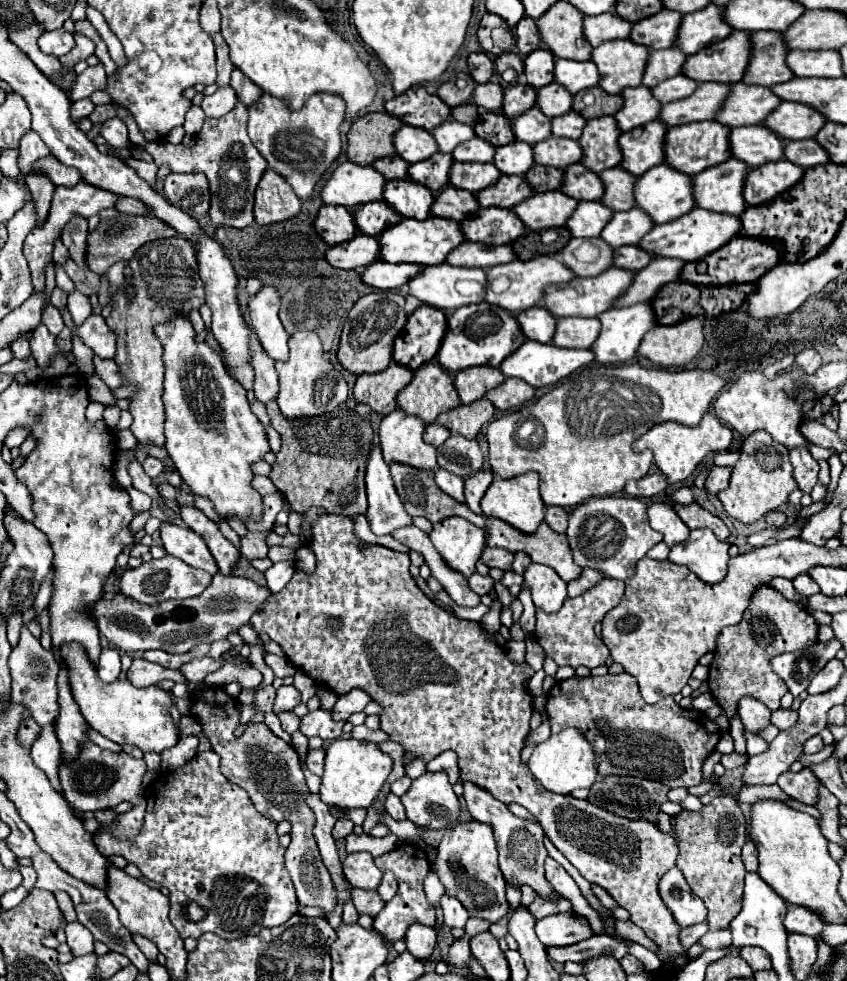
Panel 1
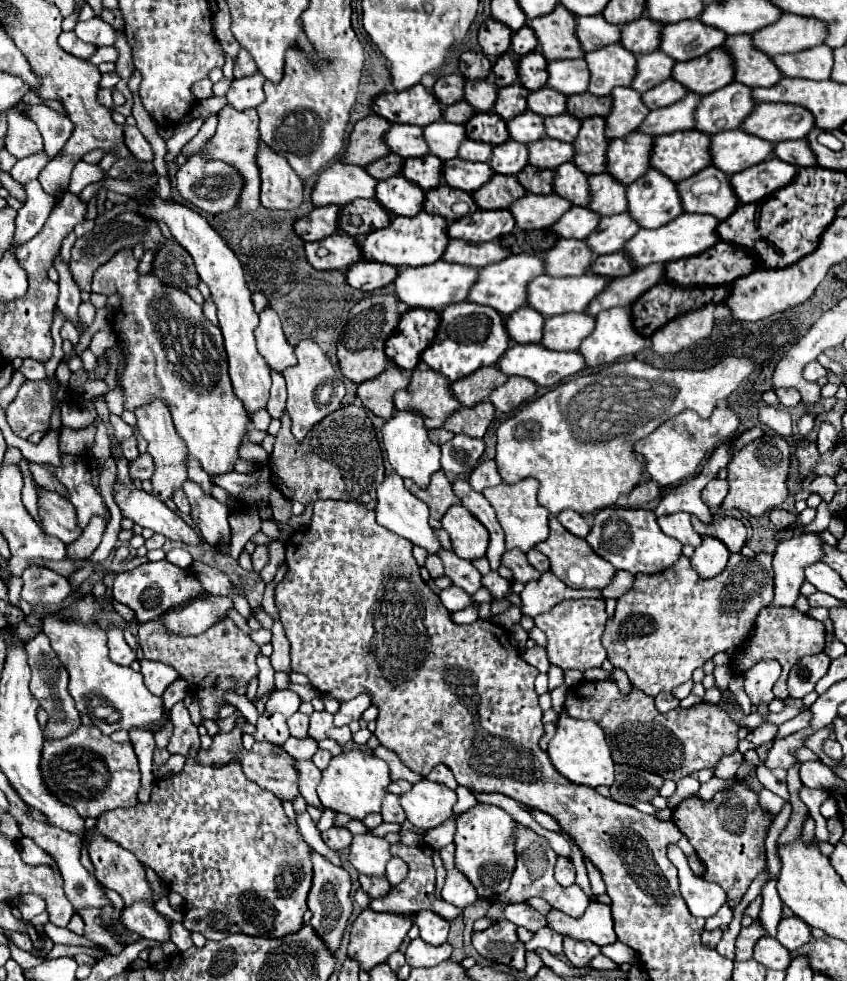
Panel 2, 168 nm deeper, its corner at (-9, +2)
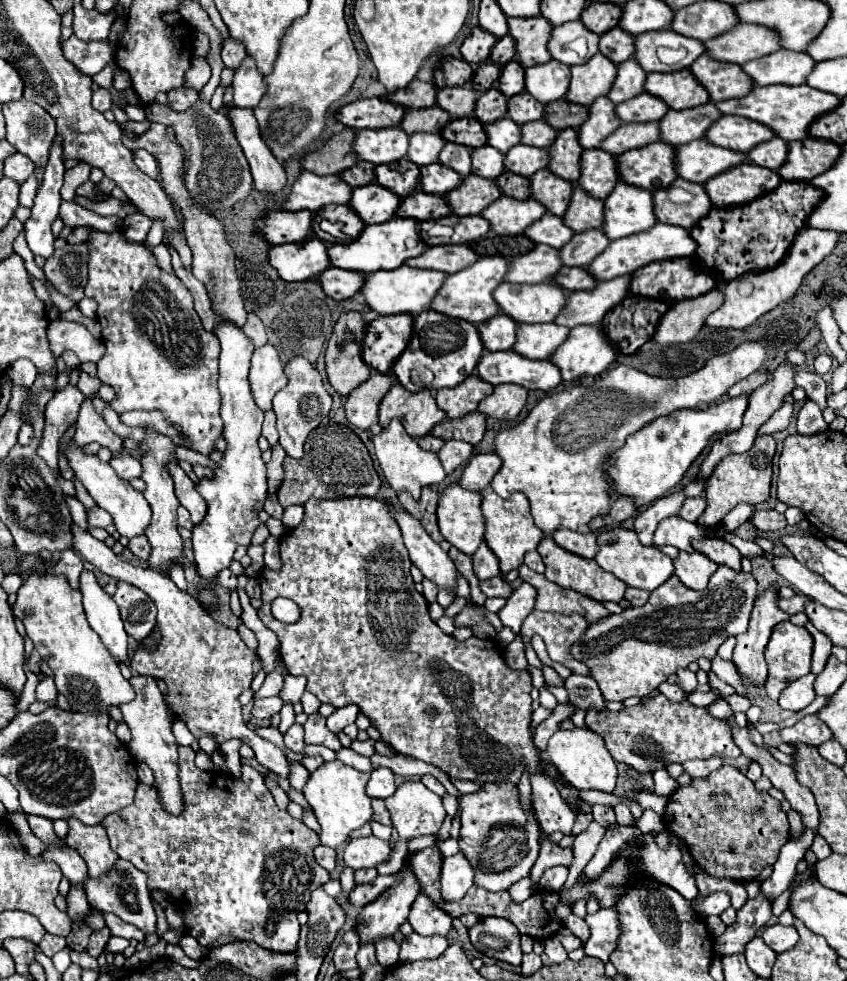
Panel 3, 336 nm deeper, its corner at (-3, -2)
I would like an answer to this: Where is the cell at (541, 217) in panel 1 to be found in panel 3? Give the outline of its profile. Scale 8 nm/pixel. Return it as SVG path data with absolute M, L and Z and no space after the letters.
M501 195L497 201L481 211L481 217L489 221L491 231L497 235L519 235L545 213L547 211L543 211L543 207L535 199L517 201Z

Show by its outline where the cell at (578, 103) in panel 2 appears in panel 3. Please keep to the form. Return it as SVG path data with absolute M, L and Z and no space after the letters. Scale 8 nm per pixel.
M565 99L553 101L545 105L545 123L551 125L553 129L561 131L561 129L579 129L579 125L587 119L587 107L583 105L571 105Z

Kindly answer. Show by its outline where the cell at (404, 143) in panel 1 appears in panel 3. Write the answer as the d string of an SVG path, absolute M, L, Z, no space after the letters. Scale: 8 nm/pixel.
M399 127L387 129L361 129L353 139L353 153L361 161L369 161L373 165L393 163L407 155L409 135L401 133Z

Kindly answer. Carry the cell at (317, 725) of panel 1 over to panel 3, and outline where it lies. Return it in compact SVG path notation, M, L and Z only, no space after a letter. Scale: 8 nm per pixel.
M313 713L309 715L307 723L305 723L305 743L309 745L325 745L333 751L339 751L341 749L341 743L337 739L335 733L331 733L327 727L325 727L325 717L319 715L319 713Z

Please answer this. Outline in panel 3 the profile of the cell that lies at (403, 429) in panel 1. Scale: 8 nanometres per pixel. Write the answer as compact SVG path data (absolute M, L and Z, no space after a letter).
M391 421L387 429L383 429L379 435L373 437L373 445L375 445L375 455L379 459L381 471L383 471L385 479L387 479L387 483L397 493L407 491L407 493L413 495L413 499L419 499L423 487L437 485L437 483L441 483L445 479L445 471L443 471L441 461L437 459L437 455L427 453L425 449L419 449L417 441L407 435L401 421Z

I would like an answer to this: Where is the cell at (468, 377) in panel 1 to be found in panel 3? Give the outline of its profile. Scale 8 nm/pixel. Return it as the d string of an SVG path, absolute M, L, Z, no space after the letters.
M471 375L467 377L467 381L463 381L457 387L439 389L435 393L435 399L439 409L443 409L449 419L459 419L467 413L473 413L479 401L491 393L493 393L493 385L479 379L477 375Z

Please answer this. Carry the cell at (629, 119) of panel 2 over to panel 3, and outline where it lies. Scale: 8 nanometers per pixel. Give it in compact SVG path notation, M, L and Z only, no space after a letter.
M599 97L589 105L589 117L577 131L577 141L583 149L595 149L603 137L611 135L611 129L619 127L621 121L613 113L613 103L607 97Z

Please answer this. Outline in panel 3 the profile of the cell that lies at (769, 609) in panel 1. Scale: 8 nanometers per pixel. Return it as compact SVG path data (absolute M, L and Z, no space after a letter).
M789 621L775 627L765 653L769 665L769 679L765 683L765 689L771 699L777 701L781 691L789 683L809 673L811 649L813 637L805 627L797 627Z

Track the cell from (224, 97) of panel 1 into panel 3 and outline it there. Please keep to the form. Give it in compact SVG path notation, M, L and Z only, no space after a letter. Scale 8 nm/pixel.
M247 55L241 63L241 67L235 71L233 79L233 105L237 107L257 107L261 97L267 91L265 77L259 73L255 59Z

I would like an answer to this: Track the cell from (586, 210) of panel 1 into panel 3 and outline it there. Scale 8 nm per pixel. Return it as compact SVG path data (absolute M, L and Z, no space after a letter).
M545 213L539 221L535 221L533 225L529 225L523 231L527 237L531 237L531 241L535 243L543 243L555 249L561 249L571 237L571 229L567 229L567 225L563 225L561 217L553 217L551 213Z

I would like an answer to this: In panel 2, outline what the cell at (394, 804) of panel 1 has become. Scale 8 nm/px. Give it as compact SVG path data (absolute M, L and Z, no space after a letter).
M387 793L385 799L383 799L383 809L381 809L381 815L383 815L383 821L389 821L389 823L403 823L407 817L405 817L405 811L399 803L399 795L393 795L393 793Z

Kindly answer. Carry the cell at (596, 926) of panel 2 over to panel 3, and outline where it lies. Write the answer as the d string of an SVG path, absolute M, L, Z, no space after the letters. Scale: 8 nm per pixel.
M599 909L597 913L587 915L585 921L591 927L591 937L583 947L585 953L607 963L609 955L615 951L621 937L619 913L615 909Z

